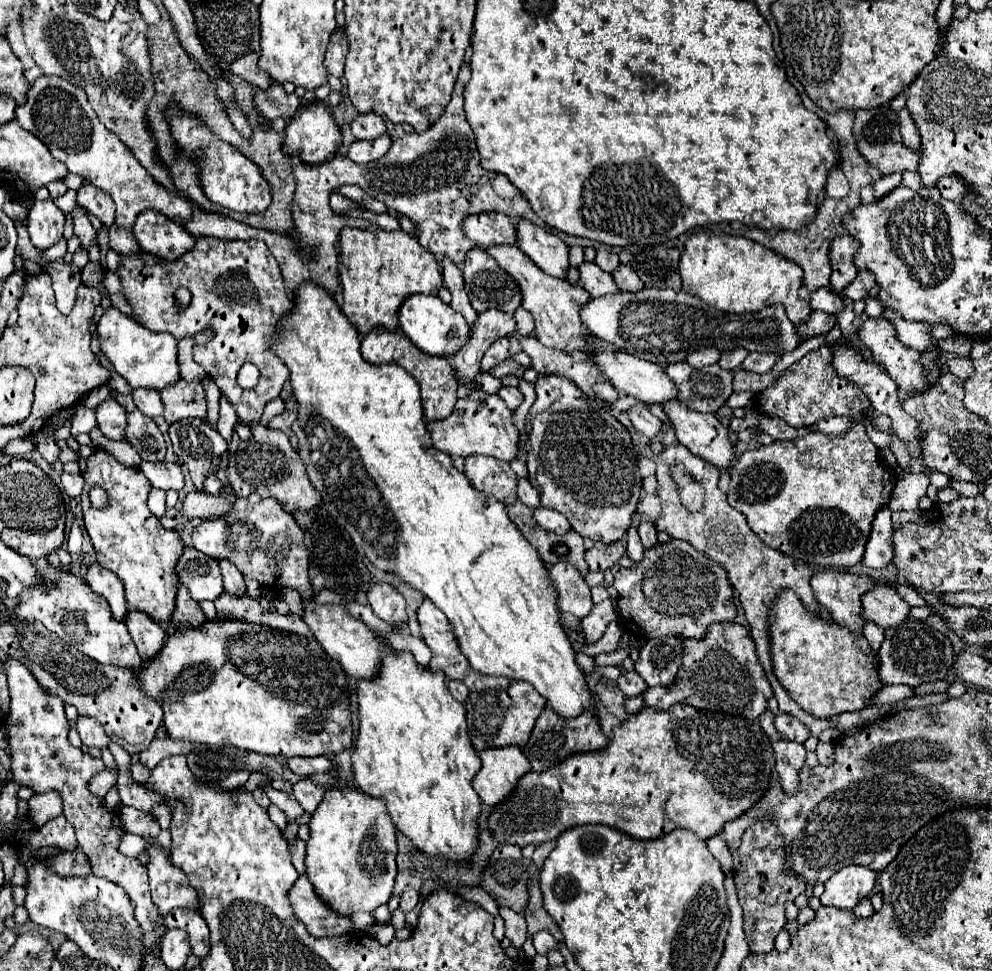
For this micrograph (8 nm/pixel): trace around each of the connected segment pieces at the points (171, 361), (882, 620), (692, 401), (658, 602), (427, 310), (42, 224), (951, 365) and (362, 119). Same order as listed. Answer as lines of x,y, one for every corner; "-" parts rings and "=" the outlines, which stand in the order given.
115,305
105,309
97,325
101,351
109,357
115,371
125,377
125,381
135,387
161,389
179,379
177,365
177,341
167,333
151,333
147,327
135,323
131,317
121,313
=
877,587
861,595
861,619
865,623
871,621
881,629
897,627
903,623
909,609
909,603
905,603
891,587
=
683,361
667,365
665,373
677,387
679,401
693,411
715,413
733,393
733,373
719,365
709,365
699,371
=
671,539
645,549
643,559
615,573
619,623
639,637
683,635
701,639
709,623
735,621
733,585
725,567
695,551
691,543
=
411,295
399,307
399,329
425,353
441,355
451,359
469,339
471,331
457,311
453,311
447,303
443,303
435,295
=
53,199
33,201
33,205
29,209
27,229
29,229
31,243
37,249
43,251
43,249
55,245
63,237
63,227
65,227
65,215
53,203
=
955,357
947,361
947,371
957,375
959,379
967,379
967,375
971,375
971,359
967,357
=
359,113
351,123
351,131
353,131
355,139
377,139
379,135
383,135
387,131
387,127
385,127
385,121
381,119
381,115

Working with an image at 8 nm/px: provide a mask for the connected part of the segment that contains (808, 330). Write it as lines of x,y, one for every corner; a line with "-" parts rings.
813,311
811,317
807,319
807,323
803,321
801,325
797,325
797,335
799,335
799,339
825,335
833,325
835,325
835,319
831,315
821,313
821,311

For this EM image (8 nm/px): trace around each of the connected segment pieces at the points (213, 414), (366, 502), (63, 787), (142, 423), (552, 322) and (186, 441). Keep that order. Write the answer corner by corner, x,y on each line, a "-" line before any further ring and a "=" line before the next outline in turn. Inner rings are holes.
205,377
201,381
203,389
205,389
205,399
207,399
207,423
217,429
217,421
219,421
219,399
221,399
221,391
215,387
215,381
=
303,283
303,285
299,285
299,289
295,291
295,297
293,297
293,307
291,307
291,311
289,313
285,313
283,317
281,317
281,321
279,321
279,325
277,325
277,329
279,331
275,331
275,335
273,335
273,339
275,341
271,341
271,351
287,365
287,369
291,371
291,377
289,377
289,381
291,381
291,387
293,387
293,395
295,395
295,399
297,399
297,403
299,403
299,415
297,415
297,423
293,423
293,433
297,435
297,441
299,441
299,449
297,449
297,453
299,453
299,457
301,457
301,461
305,463
305,471
307,471
307,477
309,477
309,481
315,485
315,489
321,493
321,497
323,497
323,503
325,503
325,507
327,507
327,511
333,515
333,519
343,527
343,529
347,529
347,533
351,535
351,539
353,539
353,543
357,545
357,547
361,547
363,549
363,553
365,553
365,557
375,565
375,567
379,567
379,569
383,569
383,571
391,571
391,573
395,573
395,575
399,575
407,585
411,585
413,589
417,589
417,591
421,591
425,597
429,597
445,615
447,615
447,619
451,621
451,627
453,627
453,631
455,631
455,637
459,639
459,645
461,645
461,651
465,653
465,657
467,657
467,661
471,663
471,667
475,669
475,671
479,671
479,673
483,673
483,675
503,675
503,677
511,677
511,679
523,679
523,681
529,681
547,701
549,701
549,707
553,707
553,711
555,713
559,713
559,715
563,715
563,717
575,717
575,715
579,715
583,709
593,709
595,713
597,713
597,709
595,709
595,701
593,701
593,695
591,695
591,691
589,691
589,687
587,687
587,681
585,681
585,677
583,677
583,671
577,667
577,663
575,663
575,651
573,651
573,647
571,647
571,643
569,643
569,639
567,639
567,635
565,635
565,629
561,627
561,623
559,623
559,609
555,607
555,589
553,589
553,585
551,585
551,581
549,581
549,575
547,575
547,571
545,571
545,563
539,559
539,555
537,555
537,551
531,547
531,543
527,543
527,539
523,539
523,535
519,533
519,529
515,527
515,523
507,517
507,511
505,511
505,505
501,503
501,501
497,501
495,497
489,497
489,495
485,495
483,491
477,491
477,489
473,489
473,485
471,485
471,481
467,479
467,475
465,473
459,473
457,469
455,469
455,465
453,465
453,461
451,461
451,455
447,455
447,453
443,453
443,451
437,451
435,447
433,447
433,443
431,443
431,437
429,437
429,431
427,431
427,427
425,427
425,417
423,417
423,407
421,407
421,397
419,397
419,383
415,381
415,379
411,379
411,375
403,369
403,367
399,367
397,363
385,363
385,365
371,365
371,363
367,363
363,357
361,357
361,351
359,351
359,347
361,347
361,339
359,339
359,331
357,331
357,327
353,325
353,323
349,323
349,319
343,315
343,311
339,309
339,305
337,305
337,301
323,289
323,287
317,287
315,283
=
5,659
3,661
7,681
9,681
9,713
3,719
3,727
7,729
9,737
9,749
13,759
13,781
19,787
29,787
35,793
45,793
51,789
57,789
63,795
63,813
67,815
67,821
75,829
75,837
83,853
91,859
91,869
97,877
103,877
107,881
113,881
121,885
127,895
133,901
135,907
135,919
139,919
143,931
145,931
145,943
147,943
147,955
151,953
151,945
155,941
161,941
165,927
159,915
159,909
151,901
149,893
149,879
147,869
137,859
125,857
119,853
117,845
119,839
125,835
125,829
121,823
115,823
115,815
109,813
103,805
103,799
91,795
87,791
89,779
105,769
101,759
85,755
83,749
77,749
69,743
69,721
65,719
63,701
55,695
47,695
33,675
29,675
27,667
19,663
17,659
=
141,411
127,415
127,441
135,447
143,461
165,461
165,441
161,439
161,431
155,421
=
493,245
485,249
487,255
491,255
499,267
503,267
519,285
523,307
533,315
535,319
535,335
545,347
563,349
567,353
573,351
589,351
589,331
583,329
583,323
579,319
579,307
587,303
589,295
583,291
583,287
569,285
565,279
551,277
543,273
519,247
513,245
=
197,417
171,423
169,439
179,461
187,465
197,491
203,491
203,479
209,471
217,471
219,459
227,449
227,441

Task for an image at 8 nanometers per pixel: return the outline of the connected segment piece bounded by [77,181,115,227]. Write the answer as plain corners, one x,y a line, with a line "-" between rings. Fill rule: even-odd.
83,183
83,187
77,191
77,205
85,207
89,213
93,213
95,217
99,217
99,221
109,227
115,219
115,203
113,199
101,191
99,187
91,185
91,183

